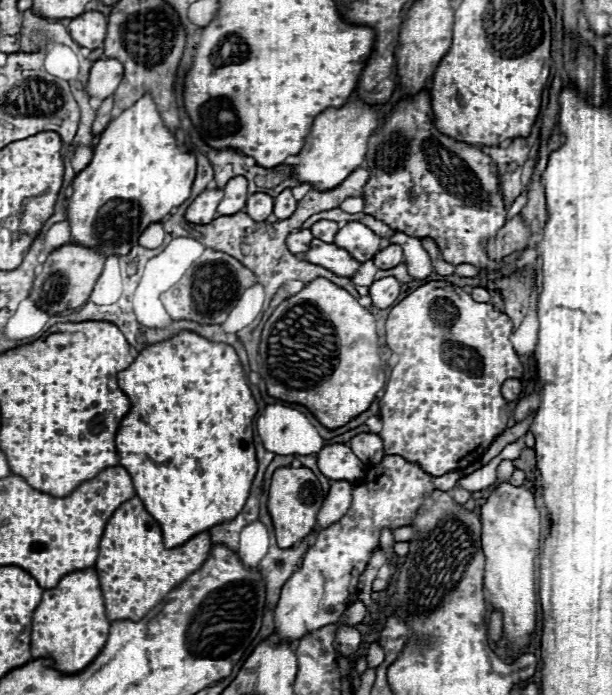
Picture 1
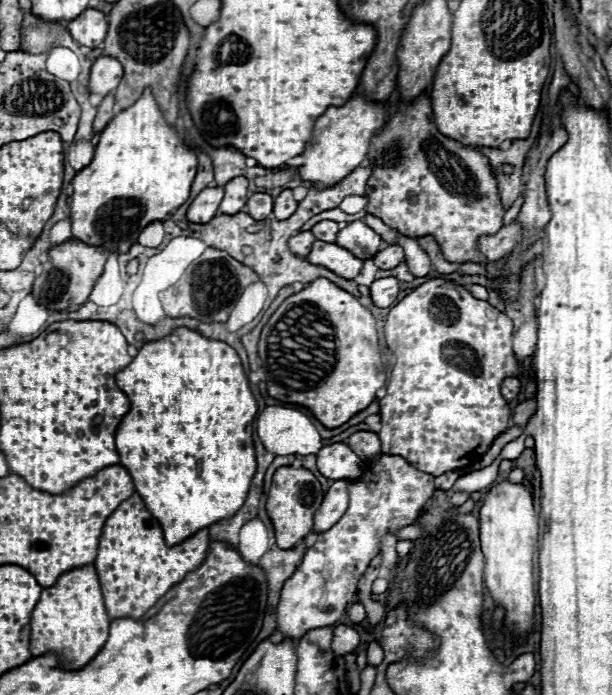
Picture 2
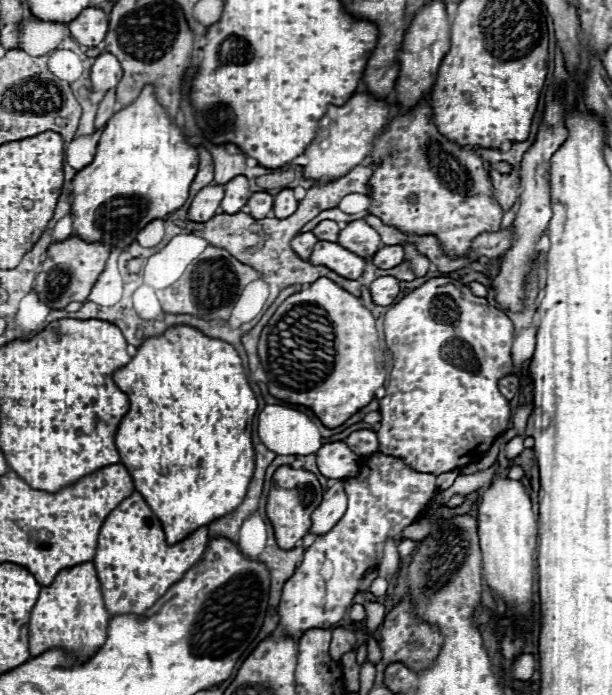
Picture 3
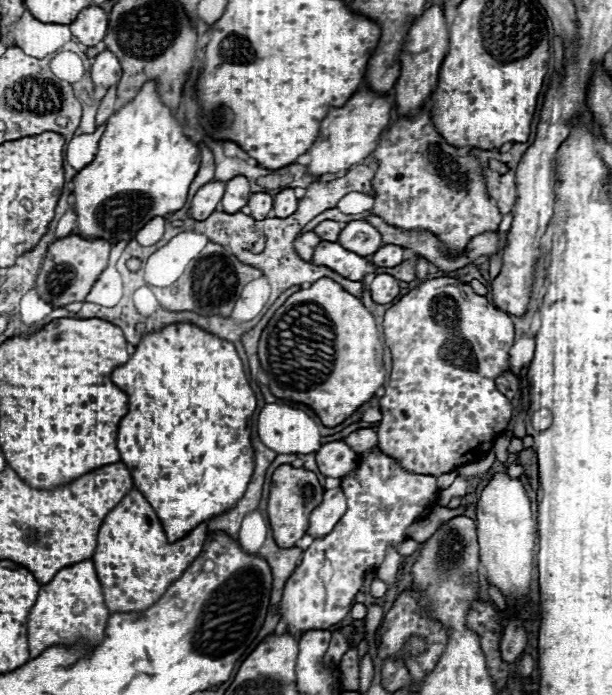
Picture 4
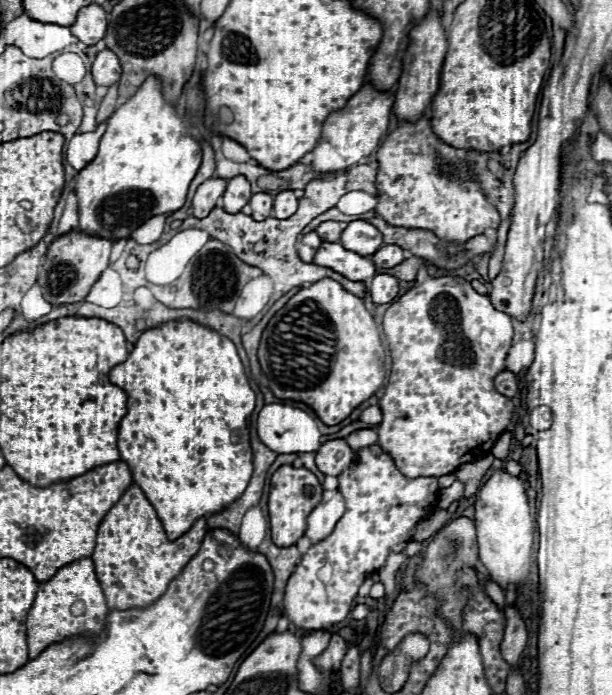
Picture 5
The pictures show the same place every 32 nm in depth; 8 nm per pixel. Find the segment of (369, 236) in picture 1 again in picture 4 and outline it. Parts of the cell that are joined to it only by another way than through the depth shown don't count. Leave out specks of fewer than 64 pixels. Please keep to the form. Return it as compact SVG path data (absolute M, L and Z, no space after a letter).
M366 220L348 222L348 226L340 232L338 242L358 256L372 256L382 246L380 232Z

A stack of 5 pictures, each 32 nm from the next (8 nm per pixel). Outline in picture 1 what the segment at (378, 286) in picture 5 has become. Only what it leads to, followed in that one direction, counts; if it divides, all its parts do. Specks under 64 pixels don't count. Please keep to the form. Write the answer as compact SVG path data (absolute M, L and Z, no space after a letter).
M392 276L388 278L380 278L380 280L374 280L374 284L370 286L370 298L372 298L372 304L376 308L390 308L400 296L400 282Z

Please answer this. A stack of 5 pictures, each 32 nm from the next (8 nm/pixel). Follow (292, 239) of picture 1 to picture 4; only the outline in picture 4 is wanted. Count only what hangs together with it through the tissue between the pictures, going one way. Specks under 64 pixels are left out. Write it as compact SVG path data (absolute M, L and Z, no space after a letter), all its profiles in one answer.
M306 232L306 234L300 234L296 240L294 240L294 248L298 252L298 256L306 262L310 262L312 258L312 248L316 248L316 244L320 242L320 238L314 234L314 232Z

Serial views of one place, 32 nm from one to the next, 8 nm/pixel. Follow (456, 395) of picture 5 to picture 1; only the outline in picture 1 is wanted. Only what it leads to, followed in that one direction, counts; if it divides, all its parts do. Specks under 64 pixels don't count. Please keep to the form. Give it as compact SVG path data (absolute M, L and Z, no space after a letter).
M432 280L432 282L416 288L400 304L396 304L392 308L388 320L386 320L386 342L388 342L388 348L398 356L398 364L392 368L392 374L390 374L388 384L386 384L386 394L380 400L380 418L384 422L384 426L380 430L380 436L384 440L384 452L386 454L398 454L398 456L406 458L408 462L418 462L432 476L442 476L450 470L460 470L460 468L466 468L466 466L478 462L484 456L484 452L488 450L488 446L494 442L494 438L500 436L506 430L506 424L508 424L508 418L510 418L508 416L508 404L506 404L506 400L502 398L502 392L500 392L502 384L508 378L522 378L522 372L524 372L522 360L510 344L510 334L512 332L514 332L512 322L508 320L508 316L504 312L496 310L490 304L474 302L468 292L464 292L462 288L458 288L458 292L456 292L456 286L446 284L446 282Z

